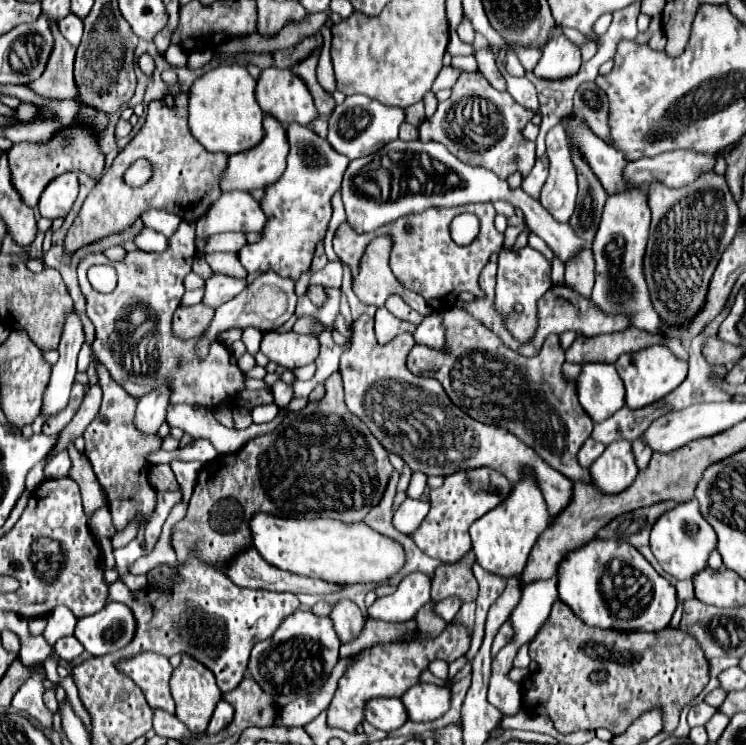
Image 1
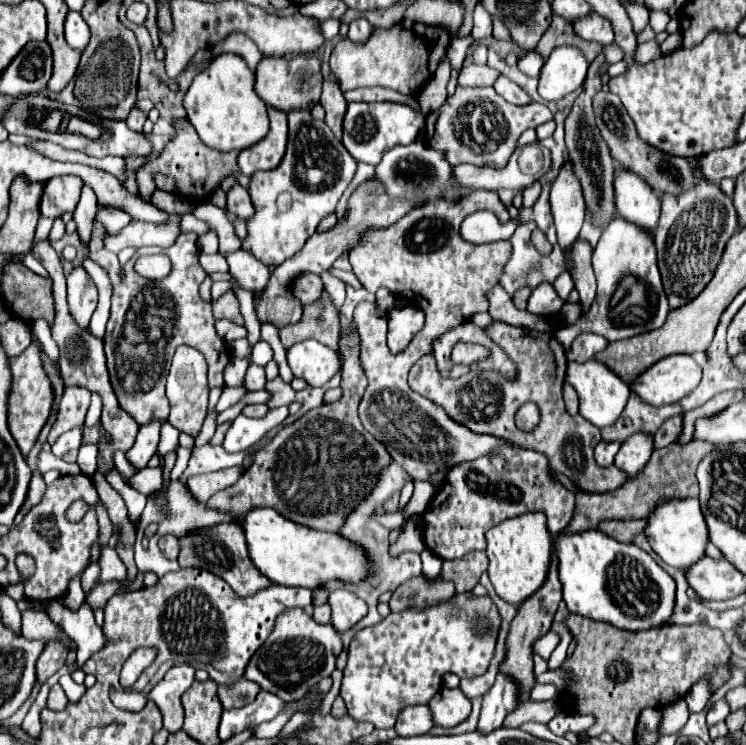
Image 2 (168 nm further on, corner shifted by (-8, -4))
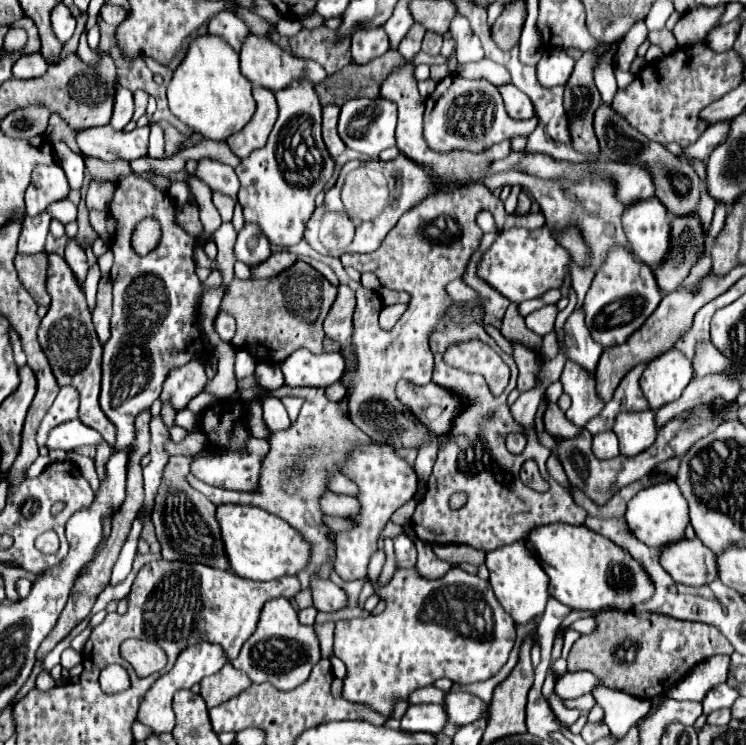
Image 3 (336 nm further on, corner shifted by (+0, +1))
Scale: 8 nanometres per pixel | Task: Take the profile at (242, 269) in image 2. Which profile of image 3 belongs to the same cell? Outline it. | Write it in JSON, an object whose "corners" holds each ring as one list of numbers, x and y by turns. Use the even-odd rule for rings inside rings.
{"corners":[[246,224,238,232,238,238,234,244,236,260,244,262,248,268,254,268,254,266,266,262,270,254,272,252,270,252,268,240,264,240,264,236,260,236,260,230,254,228,254,224]]}

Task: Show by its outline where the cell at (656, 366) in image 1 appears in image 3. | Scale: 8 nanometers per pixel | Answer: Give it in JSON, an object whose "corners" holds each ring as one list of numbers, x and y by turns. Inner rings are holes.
{"corners":[[676,348,660,354,648,362,640,376,640,388,652,408,660,408,672,400,678,400,692,380,690,360]]}

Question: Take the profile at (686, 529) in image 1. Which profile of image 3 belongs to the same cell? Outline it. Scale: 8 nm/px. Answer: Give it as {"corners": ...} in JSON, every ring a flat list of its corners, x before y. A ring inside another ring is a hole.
{"corners":[[668,480,668,482,658,482,658,484,652,484,648,488,642,488,628,504,628,510,626,510,626,522,628,522,628,528,632,530,632,534,644,542,646,546,650,548,666,548,674,542,680,542,684,540,684,530,686,526,690,524,690,516,688,516,688,504,680,492,680,488,676,486,674,480]]}

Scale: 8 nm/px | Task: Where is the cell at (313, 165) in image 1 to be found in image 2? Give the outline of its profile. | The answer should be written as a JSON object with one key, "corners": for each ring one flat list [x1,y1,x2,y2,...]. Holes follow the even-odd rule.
{"corners":[[308,109,288,113,288,145,284,161,268,173,254,173,250,177,248,193,256,213,246,221,248,235,242,241,242,247,250,249,268,267,294,257,316,231,320,219,336,209,354,171,354,157,332,135,324,121,316,121]]}

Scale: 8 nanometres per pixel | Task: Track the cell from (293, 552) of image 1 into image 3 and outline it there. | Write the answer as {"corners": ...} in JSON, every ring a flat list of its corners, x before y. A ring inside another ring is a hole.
{"corners":[[222,504,216,510,222,528,224,548,234,574,248,580,276,580,280,576,298,576,312,558,312,544,304,540,286,520,246,504]]}

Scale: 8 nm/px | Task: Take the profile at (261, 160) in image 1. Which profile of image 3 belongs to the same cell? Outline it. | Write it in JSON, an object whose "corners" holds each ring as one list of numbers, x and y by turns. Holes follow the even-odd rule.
{"corners":[[254,88,254,100,258,108,250,124,246,124,240,132,236,132,236,136,230,136,226,140,230,150,240,160,250,156,254,150,264,148,272,132,272,126,276,122,276,116,278,116,278,104,272,92,264,92,264,88]]}

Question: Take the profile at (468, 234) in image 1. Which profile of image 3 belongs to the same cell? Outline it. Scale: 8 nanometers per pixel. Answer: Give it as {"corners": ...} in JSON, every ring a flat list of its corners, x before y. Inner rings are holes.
{"corners":[[482,210,478,216,476,216,476,224,480,226,482,232,496,232,496,224,494,224,494,218,488,210]]}

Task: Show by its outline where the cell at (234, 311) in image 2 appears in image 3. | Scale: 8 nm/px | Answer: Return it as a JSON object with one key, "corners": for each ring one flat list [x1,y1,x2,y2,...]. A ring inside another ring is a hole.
{"corners":[[296,262,276,280,238,280,234,278,222,296,220,310,234,316,234,344,246,348,256,362,280,364,296,348,308,348,320,354,324,350,322,322,336,300,338,290,306,262]]}

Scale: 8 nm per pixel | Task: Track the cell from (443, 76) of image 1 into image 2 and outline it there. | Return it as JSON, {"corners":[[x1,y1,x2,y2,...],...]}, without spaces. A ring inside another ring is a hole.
{"corners":[[464,65,458,77,458,85,464,87,484,87,484,85,494,85,496,77,500,73,488,65,476,67,476,65]]}

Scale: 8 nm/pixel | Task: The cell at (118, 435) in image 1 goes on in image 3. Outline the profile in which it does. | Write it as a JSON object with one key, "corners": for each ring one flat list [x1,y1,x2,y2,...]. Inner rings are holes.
{"corners":[[48,254,48,276,46,288,52,298,52,304,38,328,40,346,52,366,52,372,60,386,74,386,80,392,80,420,90,428,102,432,104,440,116,440,116,426,104,416,100,408,100,360,102,360,102,344,94,332,90,310,84,298,84,292,72,280,72,272,68,272,68,264,58,254]]}

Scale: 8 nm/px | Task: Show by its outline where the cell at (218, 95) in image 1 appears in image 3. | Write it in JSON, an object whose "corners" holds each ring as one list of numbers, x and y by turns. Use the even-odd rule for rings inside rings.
{"corners":[[198,36,176,68,172,82,168,84,168,104,172,114,200,132,208,140,226,140,228,136,240,132,254,116,256,102,252,98,252,84,242,76,238,66,238,54,230,44,220,38]]}

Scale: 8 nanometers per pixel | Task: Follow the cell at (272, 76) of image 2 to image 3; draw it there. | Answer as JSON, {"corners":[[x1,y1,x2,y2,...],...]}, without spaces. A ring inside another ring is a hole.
{"corners":[[248,36,246,38,246,42,240,50,240,70,254,86,262,86,262,88,268,88,272,92,284,90,296,80,320,82,326,78,326,72,318,62,314,62,310,58,294,56,288,50,280,48,276,42,272,42,270,38,260,38,260,36]]}

